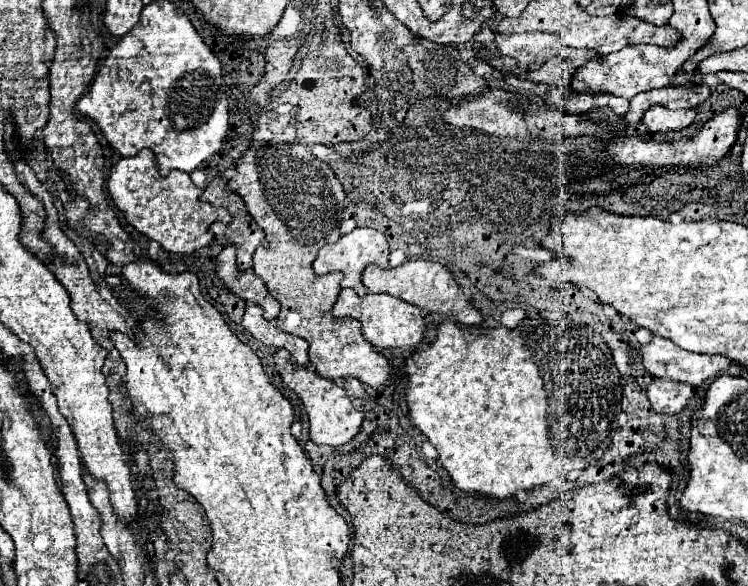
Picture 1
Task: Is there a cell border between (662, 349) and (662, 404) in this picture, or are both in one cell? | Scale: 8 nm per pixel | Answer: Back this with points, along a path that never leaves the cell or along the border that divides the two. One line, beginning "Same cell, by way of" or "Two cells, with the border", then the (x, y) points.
Two cells, with the border (653, 378), (659, 378), (659, 380), (679, 381), (680, 383), (691, 385), (691, 388), (695, 388)

